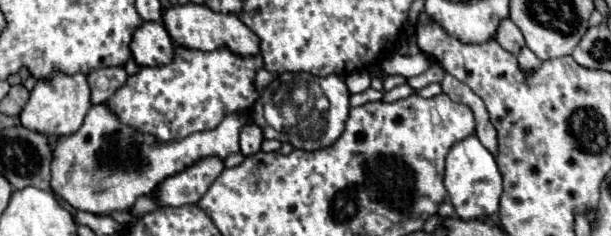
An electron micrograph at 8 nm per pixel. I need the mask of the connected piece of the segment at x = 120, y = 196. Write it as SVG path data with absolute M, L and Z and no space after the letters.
M98 104L88 110L78 132L58 138L50 184L52 190L76 210L92 214L130 210L138 196L150 196L164 178L178 174L200 158L218 156L224 160L226 156L240 152L238 136L246 122L246 116L230 114L214 130L190 134L180 142L156 142L152 136L140 134L118 122L118 118L104 104Z

